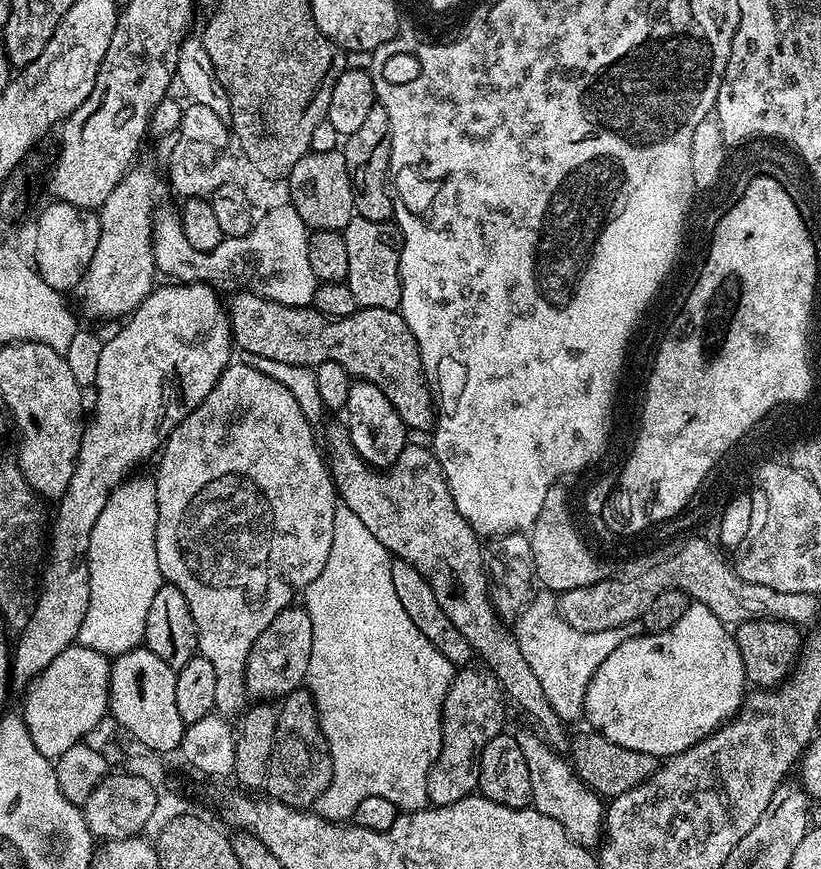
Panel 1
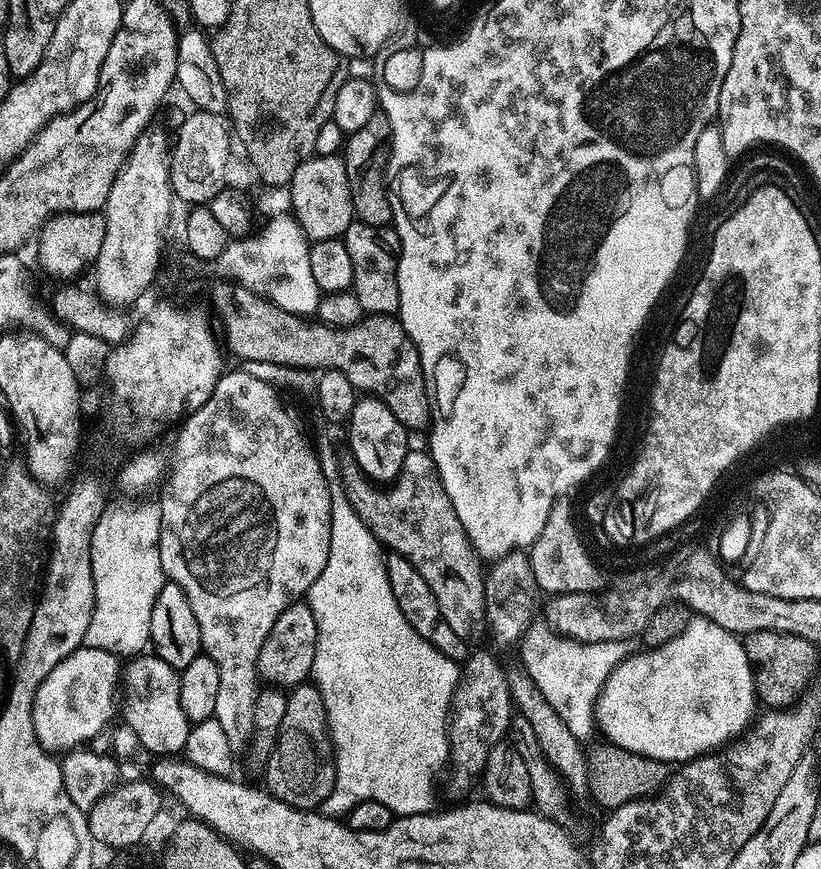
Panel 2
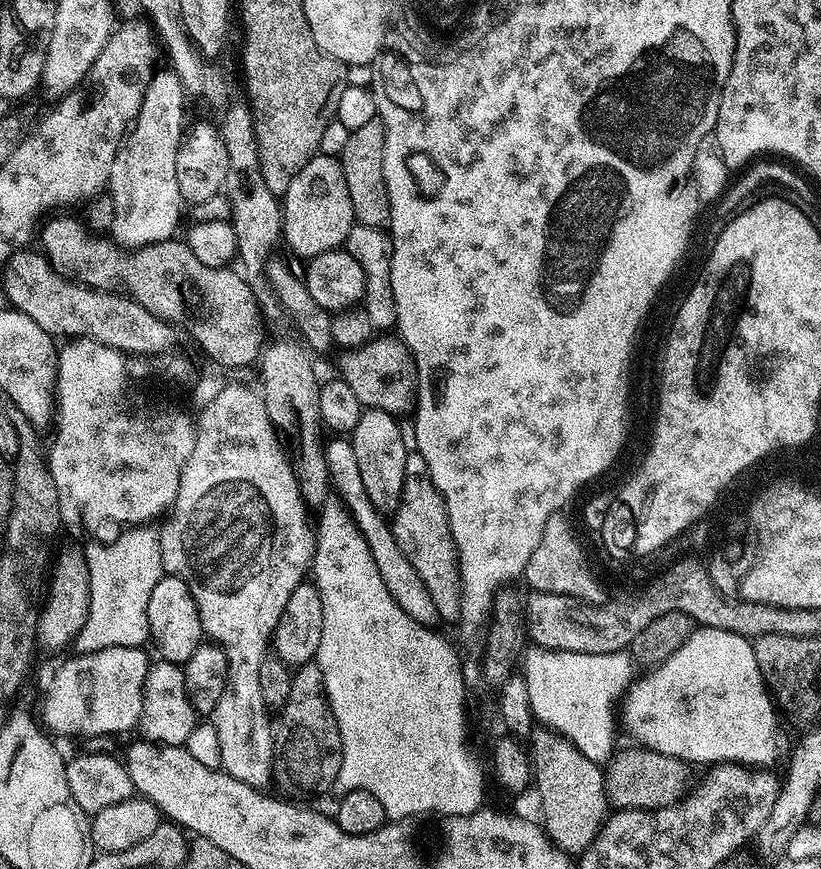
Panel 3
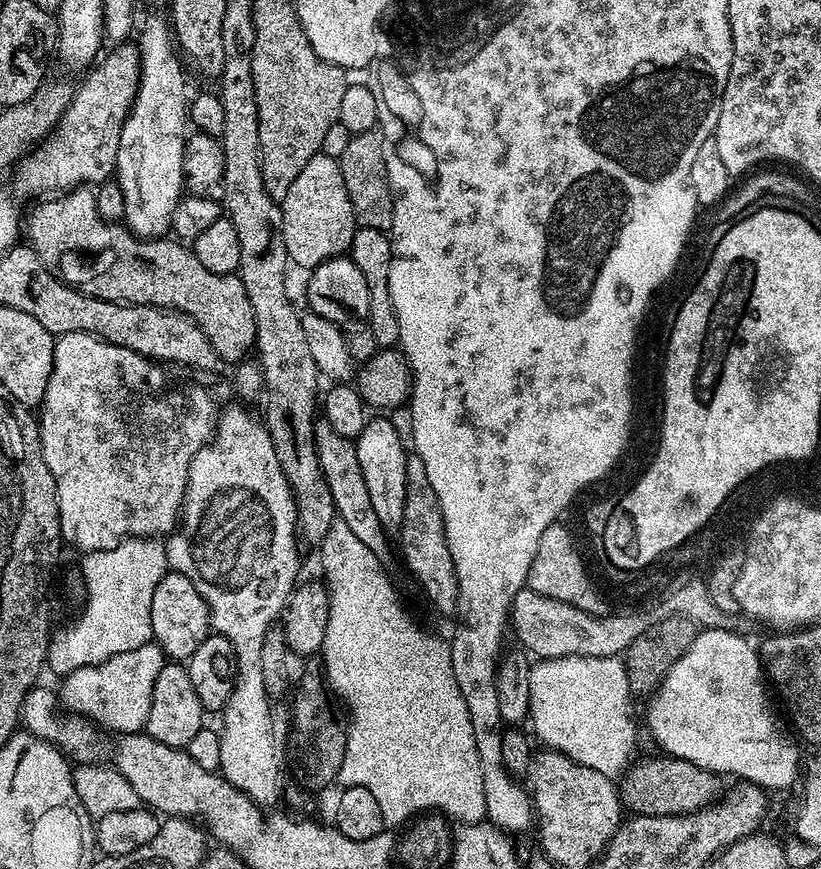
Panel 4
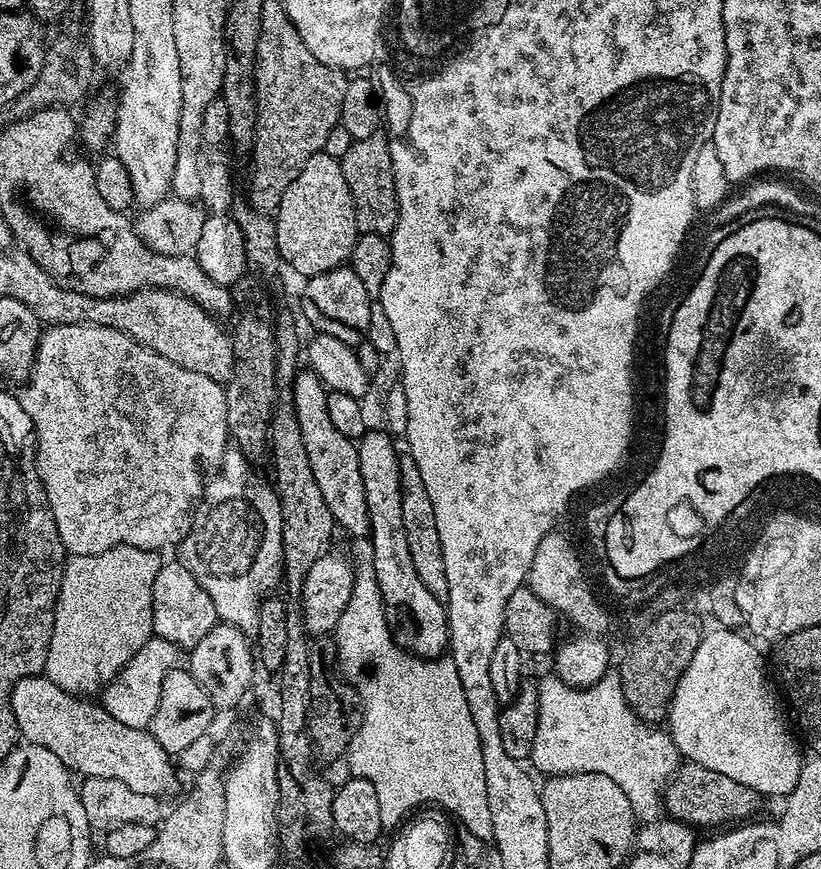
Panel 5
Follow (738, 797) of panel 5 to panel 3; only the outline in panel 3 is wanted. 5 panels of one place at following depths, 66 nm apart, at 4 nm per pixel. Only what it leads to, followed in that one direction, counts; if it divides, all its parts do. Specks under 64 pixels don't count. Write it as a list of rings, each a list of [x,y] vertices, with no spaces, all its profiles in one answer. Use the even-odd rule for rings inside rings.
[[[643,746],[631,747],[624,748],[621,752],[620,749],[613,751],[602,768],[604,794],[613,809],[633,808],[653,812],[676,804],[681,796],[689,791],[688,771],[690,768],[685,761],[666,754],[658,754]]]

